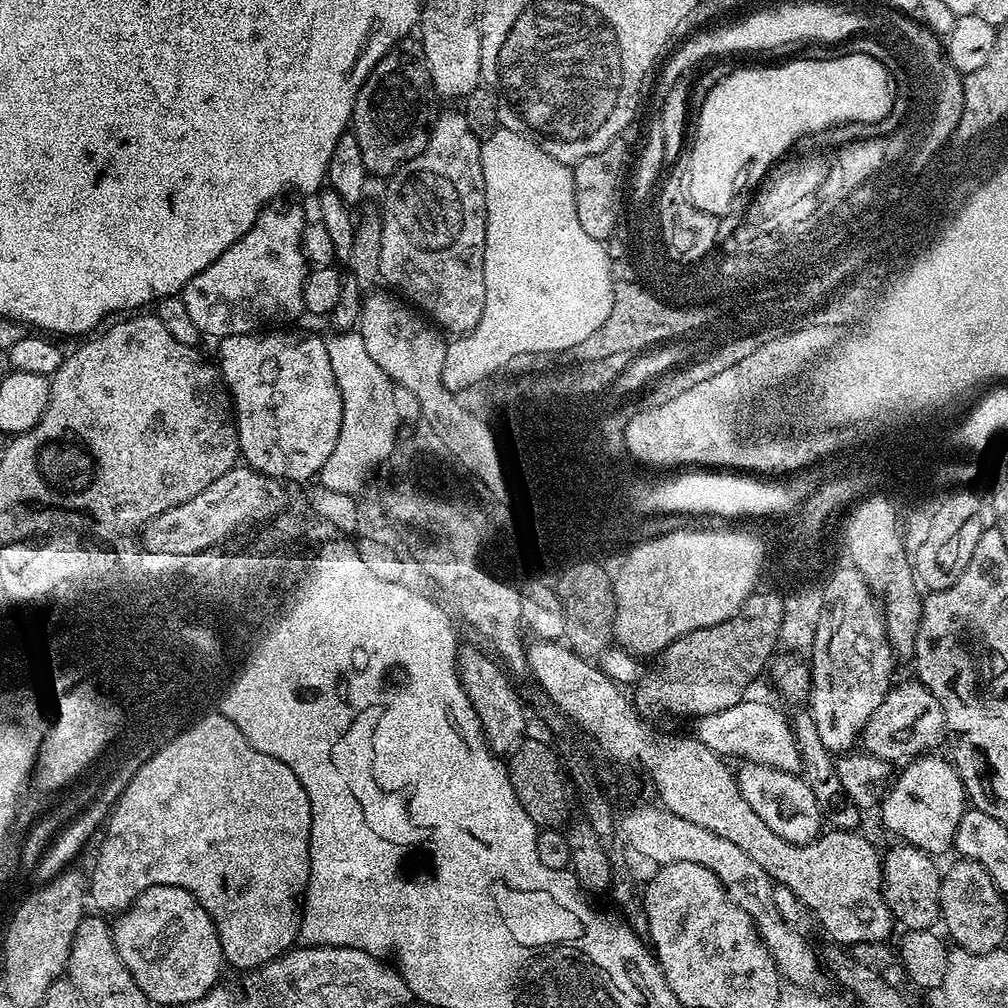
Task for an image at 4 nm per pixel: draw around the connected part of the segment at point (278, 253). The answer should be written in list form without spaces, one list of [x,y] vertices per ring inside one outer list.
[[[288,206],[288,216],[267,215],[261,212],[254,222],[256,232],[247,232],[223,252],[206,270],[194,274],[186,282],[182,299],[191,322],[205,337],[223,338],[230,335],[259,333],[269,326],[284,326],[287,320],[296,320],[305,315],[302,290],[310,271],[304,250],[306,219],[298,206]]]

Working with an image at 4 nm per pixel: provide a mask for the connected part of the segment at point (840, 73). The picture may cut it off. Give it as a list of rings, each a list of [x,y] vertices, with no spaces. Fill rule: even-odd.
[[[846,54],[844,57],[834,57],[830,60],[813,60],[812,62],[794,62],[791,67],[776,69],[775,71],[761,71],[756,66],[750,68],[740,68],[737,72],[732,72],[729,76],[721,75],[716,84],[711,89],[703,93],[704,101],[701,102],[702,108],[700,117],[696,120],[696,137],[692,140],[689,151],[690,178],[688,186],[688,196],[694,207],[699,211],[704,211],[708,216],[723,218],[731,212],[739,213],[741,209],[749,203],[750,197],[760,186],[760,181],[768,174],[768,169],[777,162],[785,159],[789,155],[788,144],[800,136],[800,132],[808,132],[808,128],[824,128],[824,124],[832,124],[832,120],[849,120],[850,118],[860,117],[861,119],[875,119],[883,116],[891,104],[891,87],[888,85],[887,76],[884,69],[873,60],[865,59],[861,56]]]

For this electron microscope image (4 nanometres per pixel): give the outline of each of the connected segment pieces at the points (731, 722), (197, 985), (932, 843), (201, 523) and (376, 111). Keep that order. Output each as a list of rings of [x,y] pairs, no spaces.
[[[745,698],[727,710],[697,717],[693,724],[693,735],[723,757],[738,756],[747,763],[770,766],[783,772],[797,773],[801,769],[802,753],[795,743],[792,723],[787,714],[785,716],[768,702]]]
[[[154,886],[115,920],[111,925],[114,946],[126,970],[130,970],[134,982],[153,1005],[194,1002],[221,979],[220,971],[226,968],[226,961],[216,923],[192,893],[178,886]]]
[[[938,754],[917,755],[903,765],[905,768],[901,772],[899,769],[895,773],[878,805],[880,811],[878,820],[891,835],[893,832],[897,836],[895,838],[897,841],[910,844],[913,848],[920,848],[933,858],[940,858],[943,852],[953,851],[958,834],[958,822],[962,822],[966,811],[966,793],[962,778],[955,767],[945,757],[944,761],[942,757],[936,755]]]
[[[249,466],[232,468],[222,478],[210,482],[202,494],[194,494],[190,502],[174,506],[147,525],[147,550],[169,554],[194,554],[207,548],[215,548],[225,543],[227,536],[235,534],[247,524],[268,522],[286,504],[285,485],[279,479],[264,476]]]
[[[405,38],[389,50],[374,66],[366,82],[358,90],[352,107],[350,130],[358,138],[362,162],[373,177],[387,178],[397,168],[418,158],[426,150],[432,112],[432,79],[424,48],[419,39]]]

